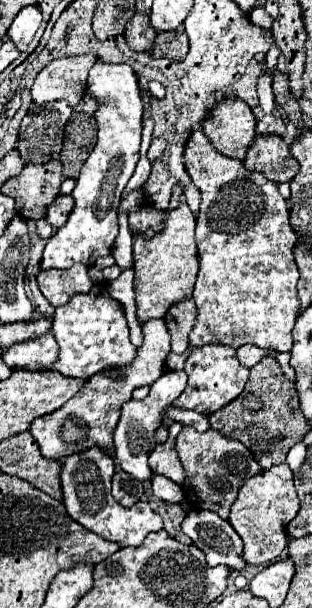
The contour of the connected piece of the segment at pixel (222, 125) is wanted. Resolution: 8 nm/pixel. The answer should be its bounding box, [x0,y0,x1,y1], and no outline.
[202,98,256,162]

